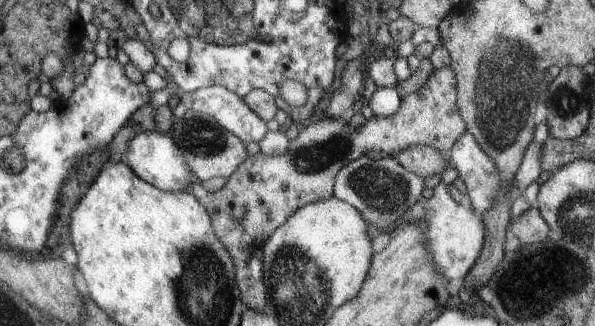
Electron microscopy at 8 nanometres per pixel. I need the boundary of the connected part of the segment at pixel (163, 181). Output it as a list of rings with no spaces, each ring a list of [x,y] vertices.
[[[158,130],[141,131],[137,133],[129,142],[126,153],[122,156],[125,164],[142,181],[149,182],[150,185],[161,189],[162,191],[172,191],[172,193],[187,192],[193,183],[196,183],[196,178],[193,169],[189,163],[184,163],[183,155],[180,155],[178,147],[174,145],[174,141],[170,139],[170,133],[160,133]]]

